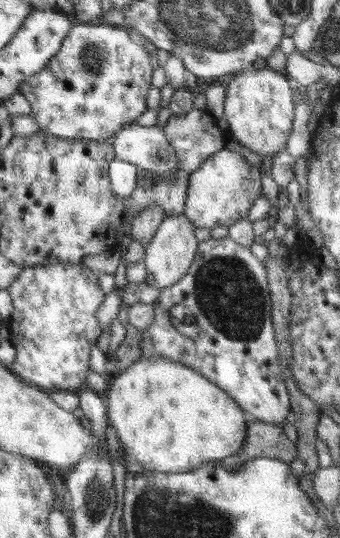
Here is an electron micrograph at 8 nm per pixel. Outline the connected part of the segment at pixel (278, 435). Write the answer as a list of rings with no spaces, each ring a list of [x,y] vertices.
[[[250,420],[248,423],[248,437],[245,444],[236,455],[220,460],[227,470],[237,471],[248,461],[257,457],[272,457],[289,465],[295,459],[295,444],[287,439],[281,425],[268,424]]]

